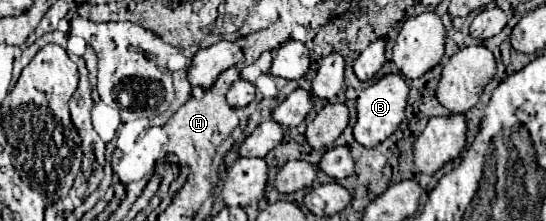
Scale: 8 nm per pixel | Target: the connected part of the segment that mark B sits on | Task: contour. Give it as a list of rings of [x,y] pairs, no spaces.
[[[384,75],[380,81],[370,85],[368,89],[364,89],[356,101],[358,121],[354,125],[354,139],[364,147],[376,147],[384,139],[388,139],[404,119],[408,91],[410,89],[402,75]]]

